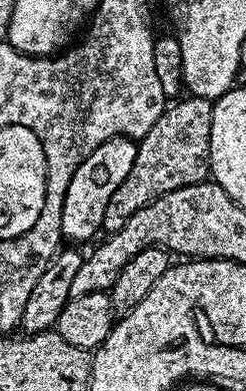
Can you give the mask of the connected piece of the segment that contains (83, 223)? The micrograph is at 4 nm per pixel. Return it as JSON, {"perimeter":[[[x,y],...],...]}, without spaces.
{"perimeter":[[[117,135],[104,145],[92,149],[92,153],[72,173],[72,181],[68,181],[68,193],[64,193],[64,213],[62,214],[62,237],[63,240],[72,242],[74,245],[82,245],[85,239],[90,239],[94,234],[102,231],[104,221],[104,209],[108,209],[108,200],[124,177],[128,177],[132,165],[136,161],[138,144],[135,140],[127,139],[125,135]]]}

